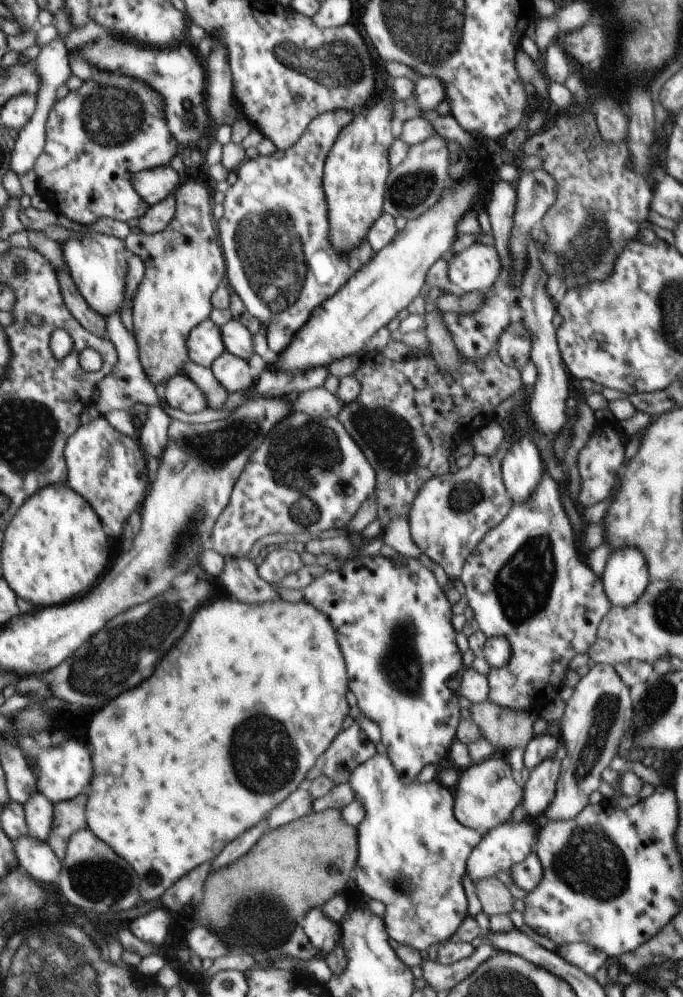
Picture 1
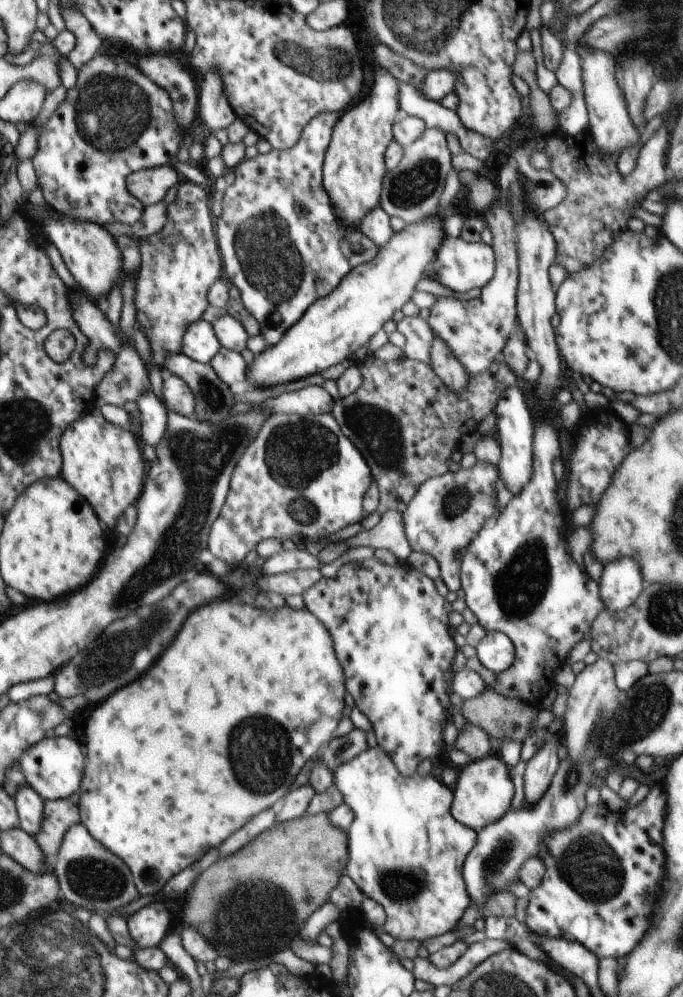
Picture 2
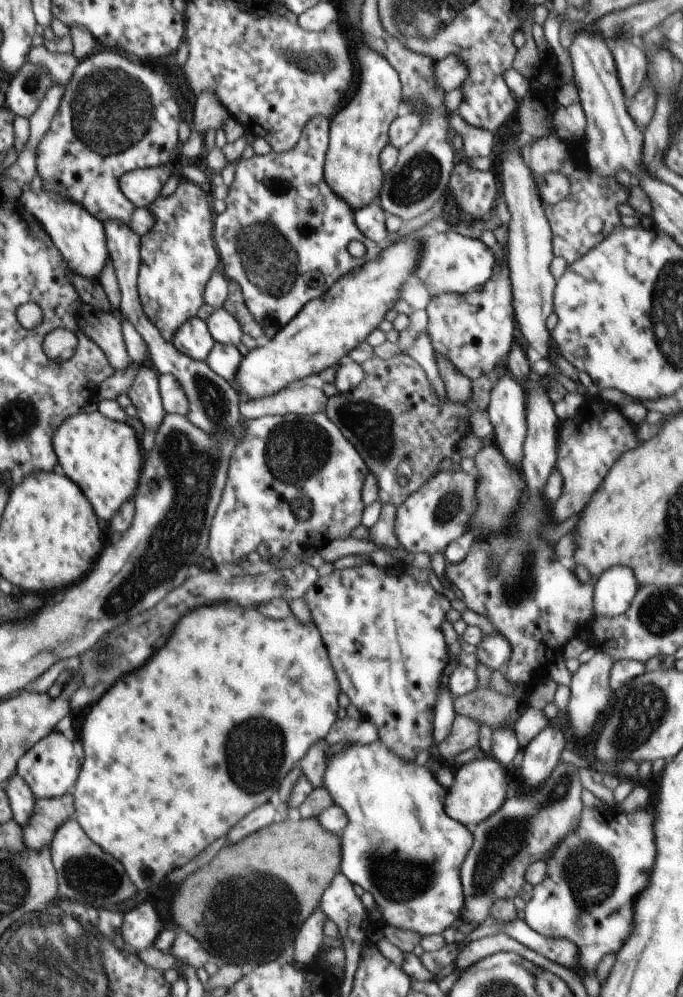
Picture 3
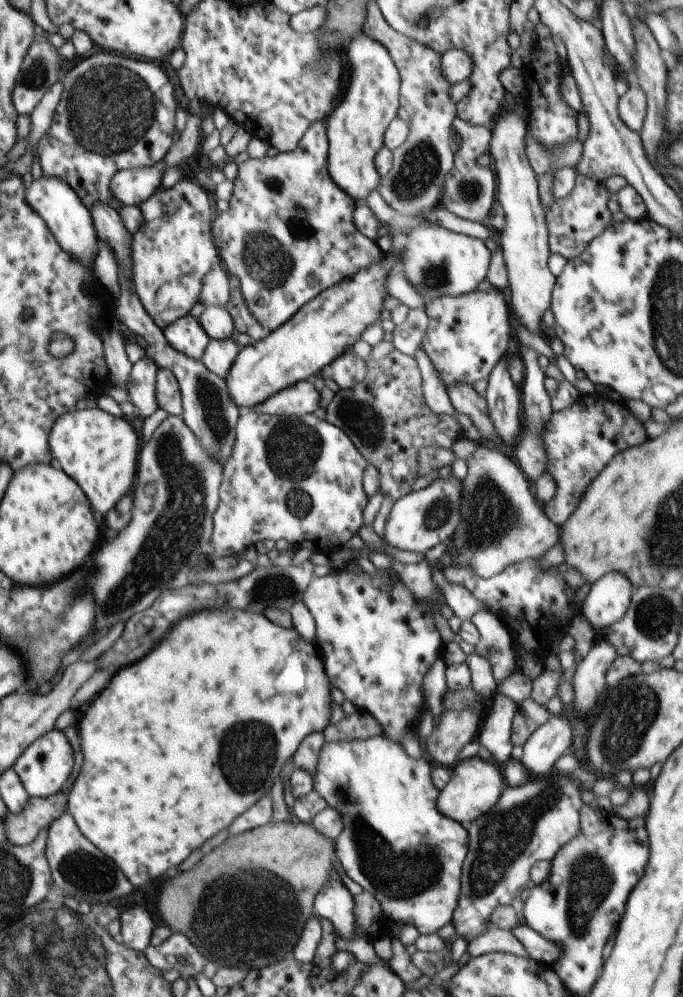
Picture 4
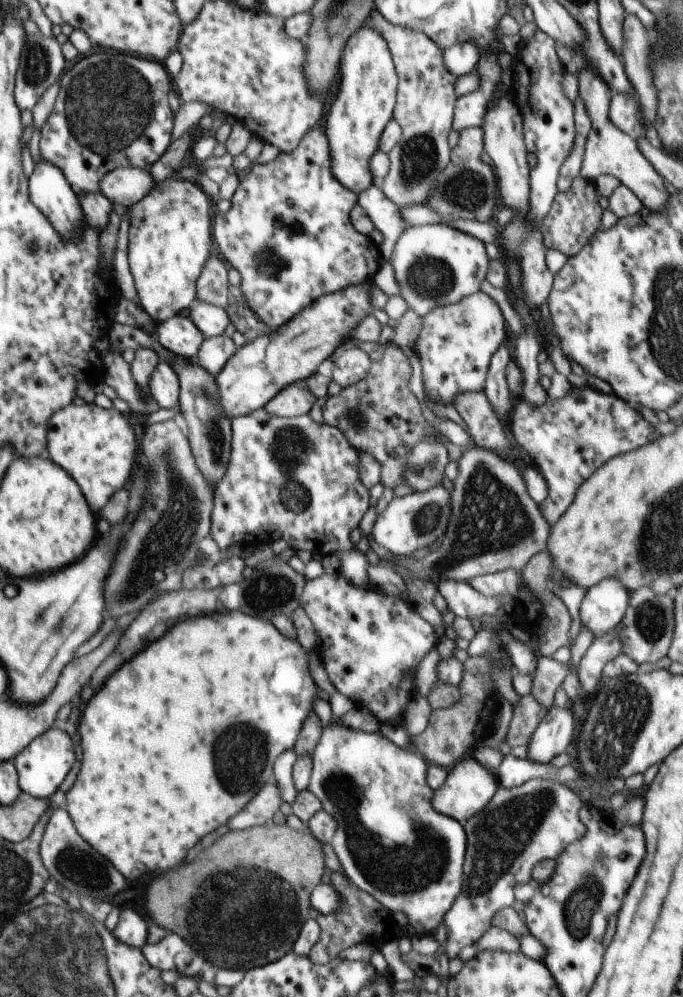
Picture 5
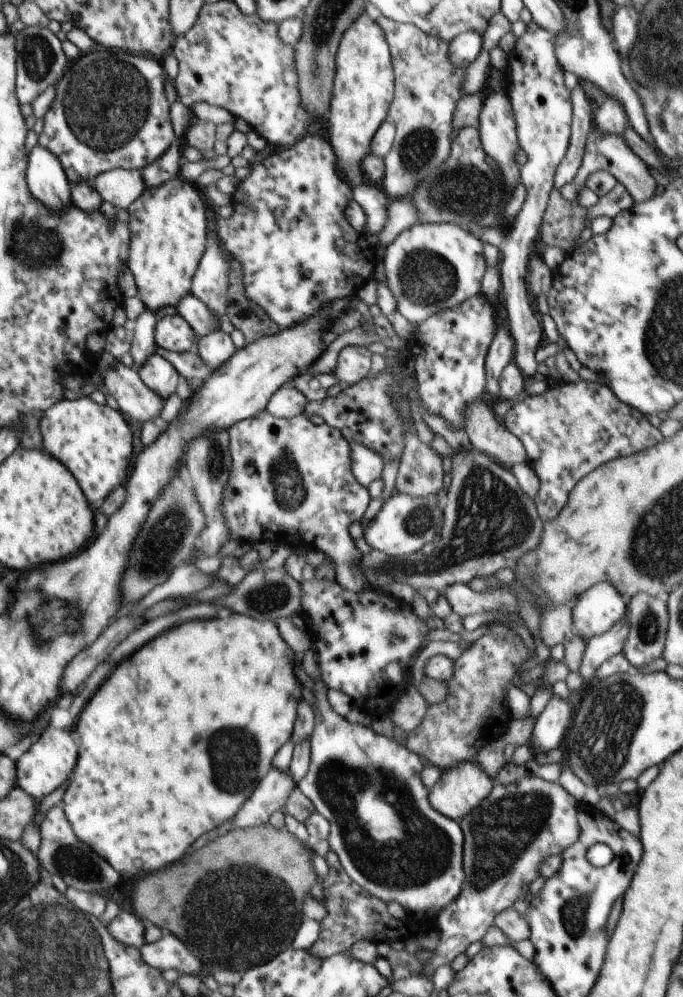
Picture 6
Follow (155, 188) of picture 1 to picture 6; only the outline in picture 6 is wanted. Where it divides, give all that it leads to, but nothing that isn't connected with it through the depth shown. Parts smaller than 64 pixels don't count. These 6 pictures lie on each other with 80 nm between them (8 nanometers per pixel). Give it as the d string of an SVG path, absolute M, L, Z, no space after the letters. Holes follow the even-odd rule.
M112 169L88 181L106 202L118 210L127 209L147 188L139 169Z

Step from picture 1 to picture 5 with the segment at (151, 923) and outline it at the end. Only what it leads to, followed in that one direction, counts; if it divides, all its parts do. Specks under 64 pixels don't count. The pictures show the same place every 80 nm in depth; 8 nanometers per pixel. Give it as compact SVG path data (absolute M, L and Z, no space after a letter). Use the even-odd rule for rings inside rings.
M125 909L121 911L118 925L112 933L120 942L141 949L147 944L149 927L150 924L138 912Z

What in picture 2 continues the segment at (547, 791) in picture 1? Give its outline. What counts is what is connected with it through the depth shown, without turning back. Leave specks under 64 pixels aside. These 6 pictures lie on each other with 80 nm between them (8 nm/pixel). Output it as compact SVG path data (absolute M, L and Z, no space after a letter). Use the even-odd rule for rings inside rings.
M547 734L545 745L524 764L523 781L526 805L538 804L550 788L552 779L559 767L556 751L559 740Z

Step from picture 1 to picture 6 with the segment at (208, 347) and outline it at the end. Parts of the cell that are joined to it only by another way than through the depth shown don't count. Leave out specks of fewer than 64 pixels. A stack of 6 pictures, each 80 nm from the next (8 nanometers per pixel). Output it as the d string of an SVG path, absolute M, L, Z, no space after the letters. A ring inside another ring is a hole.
M164 315L155 326L155 343L158 347L175 352L196 352L198 336L195 330L180 316Z

